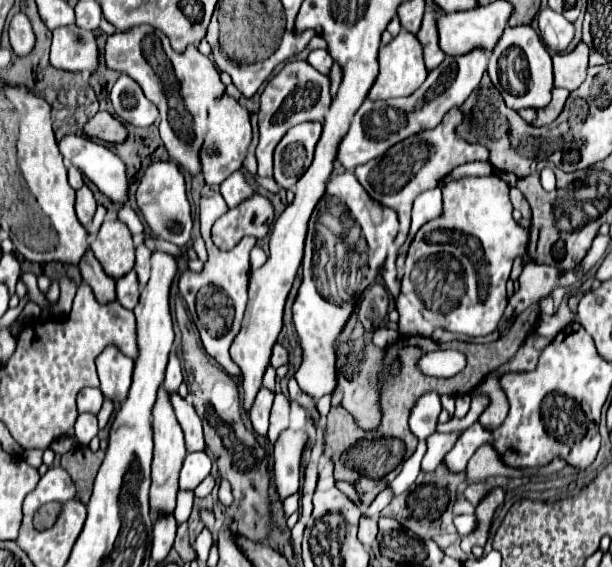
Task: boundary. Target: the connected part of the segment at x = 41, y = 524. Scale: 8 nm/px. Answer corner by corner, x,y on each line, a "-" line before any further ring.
60,503
42,505
42,507
36,511
36,515
34,515
34,527
36,527
38,531
50,529
50,527
56,523
56,517
60,515
60,509
62,509

